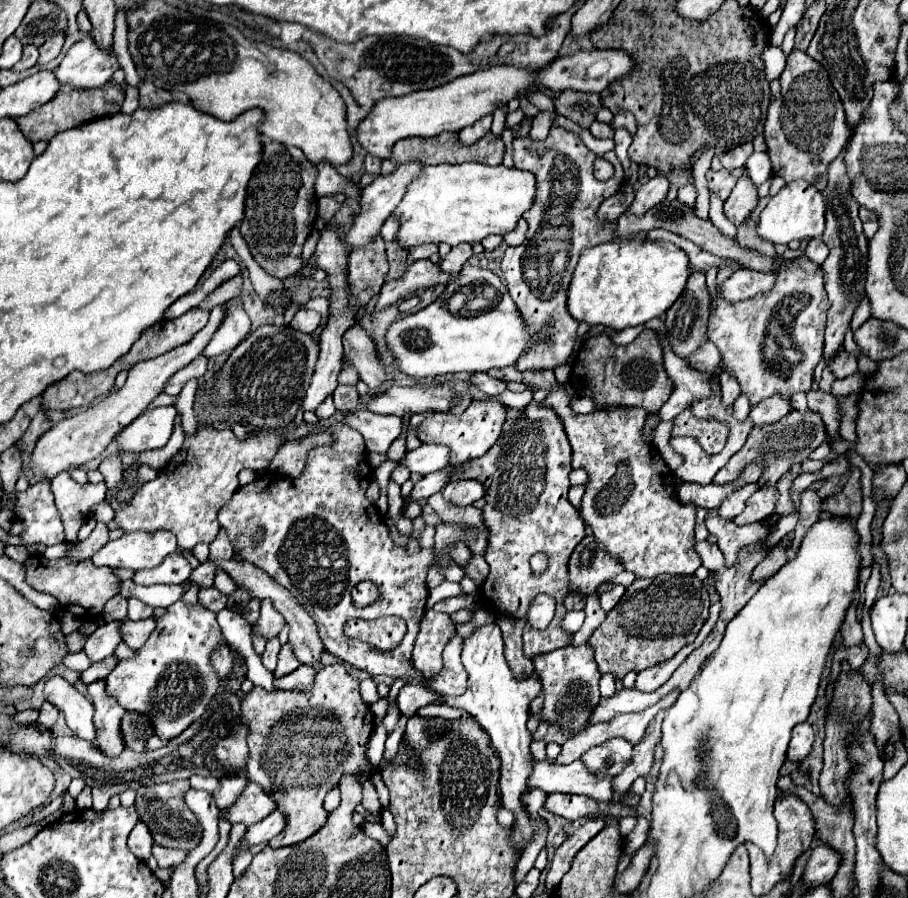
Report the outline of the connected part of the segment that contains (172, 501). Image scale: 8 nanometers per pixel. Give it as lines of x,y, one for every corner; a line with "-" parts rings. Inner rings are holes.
198,424
198,434
184,440
182,450
158,472
152,482
146,482
140,492
134,494
130,504
116,512
116,522
124,532
136,530
170,530
178,538
182,550
192,550
198,542
210,544
220,524
216,520
218,510
238,490
238,472
244,468
268,468
272,456
284,444
284,436
278,432
258,432
246,440
236,440
232,430
214,430

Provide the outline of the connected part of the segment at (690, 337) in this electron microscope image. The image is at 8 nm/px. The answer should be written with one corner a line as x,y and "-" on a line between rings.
692,272
690,278
688,278
688,282
686,282
686,290
682,292
682,296
664,314
664,324
666,324
666,332
668,332
668,340
672,344
672,350
682,360
686,360
688,366
690,366
688,358
708,340
706,338
708,312
710,312
710,292
706,288
704,272

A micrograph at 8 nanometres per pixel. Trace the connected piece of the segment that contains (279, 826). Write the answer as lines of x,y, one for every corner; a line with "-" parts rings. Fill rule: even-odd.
274,810
270,816
266,816
264,820
260,820
258,824
250,826
246,830
244,838
240,840
240,844
254,846
254,844
260,844
260,842
268,842
268,840
272,840
276,834
280,834
284,830
286,822
288,822
286,816
280,810

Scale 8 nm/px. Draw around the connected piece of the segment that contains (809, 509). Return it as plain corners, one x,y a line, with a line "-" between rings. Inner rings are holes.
808,488
802,492
800,496
800,508
798,508
798,524
796,524
796,530
794,530
794,540
792,540
792,548
798,550
804,534
808,532
808,528
818,520
818,512
820,512
820,496

